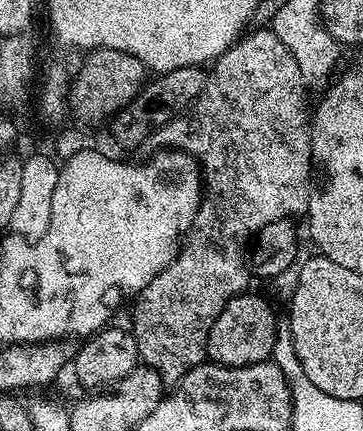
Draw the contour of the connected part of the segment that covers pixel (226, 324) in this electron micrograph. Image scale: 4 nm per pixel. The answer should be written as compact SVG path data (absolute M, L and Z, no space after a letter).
M244 293L234 295L221 309L213 329L207 334L206 358L222 367L244 367L254 363L266 363L272 358L275 350L275 311L259 295Z

